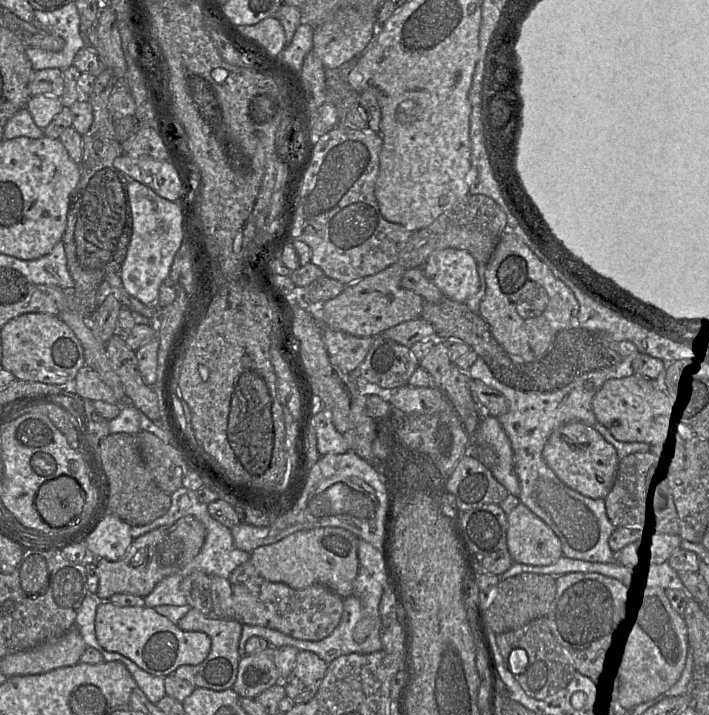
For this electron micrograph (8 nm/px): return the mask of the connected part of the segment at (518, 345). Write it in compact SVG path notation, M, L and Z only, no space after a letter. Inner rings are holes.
M504 233L486 265L486 292L478 314L504 351L516 361L532 362L541 358L556 334L576 324L579 305L571 290L556 279L550 270L512 233Z

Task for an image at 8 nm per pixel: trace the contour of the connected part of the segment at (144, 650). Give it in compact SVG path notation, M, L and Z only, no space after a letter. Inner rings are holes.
M102 601L96 609L95 634L105 650L122 654L146 672L163 677L181 665L203 662L211 648L206 633L183 631L152 607L120 606L110 601Z

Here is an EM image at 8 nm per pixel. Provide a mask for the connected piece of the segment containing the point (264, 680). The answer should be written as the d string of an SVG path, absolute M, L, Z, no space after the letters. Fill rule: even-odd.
M270 647L254 654L244 654L238 664L237 677L232 686L240 697L255 698L262 691L281 682L280 674L274 663L274 651L276 648Z

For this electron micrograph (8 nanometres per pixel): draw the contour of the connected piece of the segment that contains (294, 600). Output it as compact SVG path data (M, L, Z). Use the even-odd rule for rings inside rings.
M250 560L237 566L229 575L231 586L230 618L242 624L277 630L299 640L319 641L330 635L343 612L343 598L328 587L314 584L295 590L284 583L263 578Z

